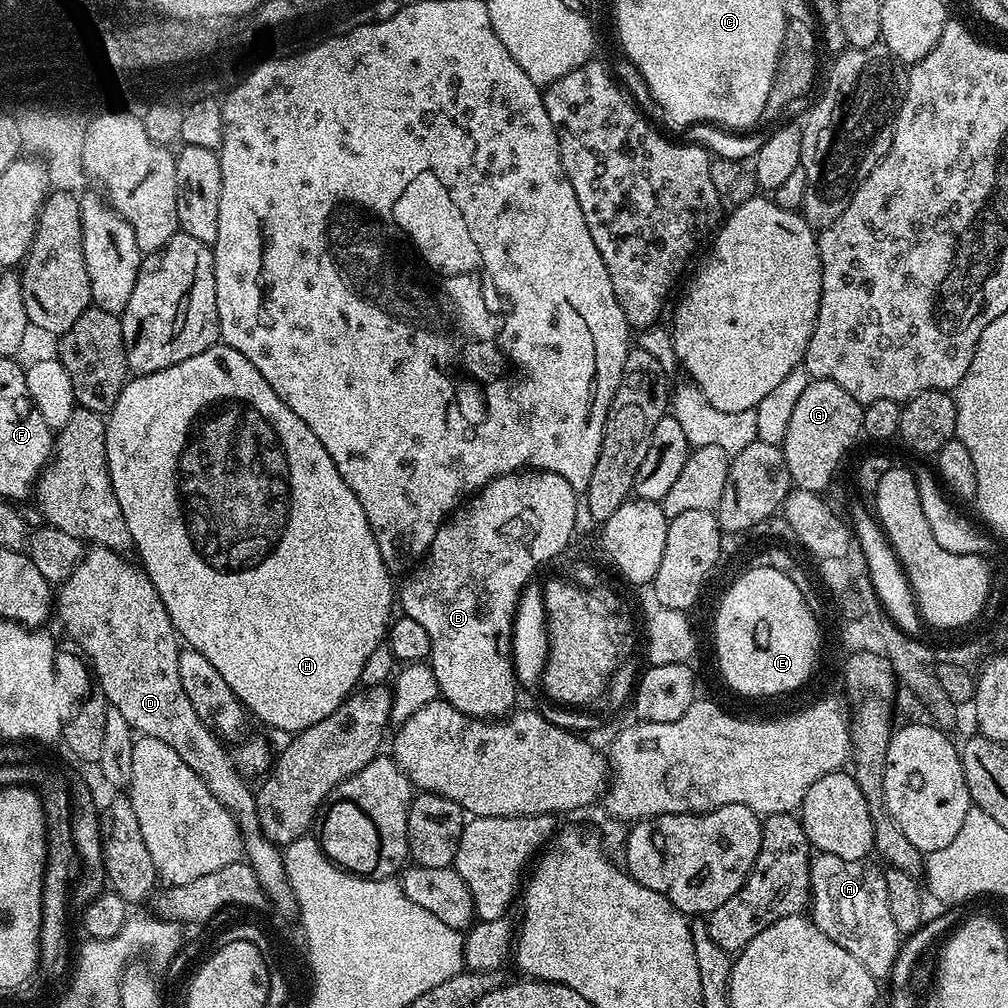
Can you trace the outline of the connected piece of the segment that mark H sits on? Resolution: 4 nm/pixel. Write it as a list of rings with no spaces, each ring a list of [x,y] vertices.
[[[223,342],[210,345],[206,350],[202,350],[202,354],[194,354],[194,358],[186,358],[186,362],[178,362],[178,366],[170,366],[166,370],[158,370],[154,374],[145,376],[133,375],[125,383],[122,394],[118,394],[118,402],[114,402],[112,411],[107,413],[104,429],[106,430],[106,462],[110,470],[110,482],[114,486],[114,494],[118,494],[118,506],[122,506],[122,518],[126,518],[128,535],[135,555],[140,555],[138,560],[142,565],[142,571],[147,574],[152,585],[158,590],[158,594],[170,614],[172,625],[176,627],[177,637],[187,647],[205,655],[207,661],[218,670],[218,673],[222,674],[223,680],[237,695],[247,711],[253,717],[256,715],[268,728],[277,728],[295,734],[314,726],[314,722],[322,722],[322,718],[326,718],[326,714],[334,714],[334,710],[338,710],[338,706],[342,706],[345,698],[357,691],[362,665],[365,664],[366,657],[374,650],[374,646],[385,643],[388,626],[394,616],[394,611],[392,612],[392,604],[394,608],[394,588],[392,592],[394,576],[388,571],[386,562],[382,562],[382,550],[378,550],[378,542],[366,522],[366,510],[362,510],[362,502],[358,502],[354,490],[350,490],[350,486],[346,486],[342,474],[338,474],[338,466],[334,466],[334,458],[330,458],[330,454],[326,454],[326,446],[322,446],[322,442],[318,442],[318,438],[314,438],[314,430],[310,430],[310,426],[306,426],[306,422],[302,422],[302,418],[298,418],[298,414],[294,414],[294,410],[290,410],[290,406],[286,406],[286,402],[282,402],[282,398],[278,398],[278,394],[274,394],[270,382],[266,382],[266,378],[262,378],[262,374],[258,374],[258,370],[246,357],[238,354],[238,350],[234,350],[229,344]]]

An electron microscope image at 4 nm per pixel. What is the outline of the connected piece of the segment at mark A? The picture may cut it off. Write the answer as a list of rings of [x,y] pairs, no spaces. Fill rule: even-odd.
[[[817,853],[811,860],[810,919],[831,941],[862,962],[872,977],[884,980],[892,972],[902,934],[891,917],[885,871],[869,862]]]

